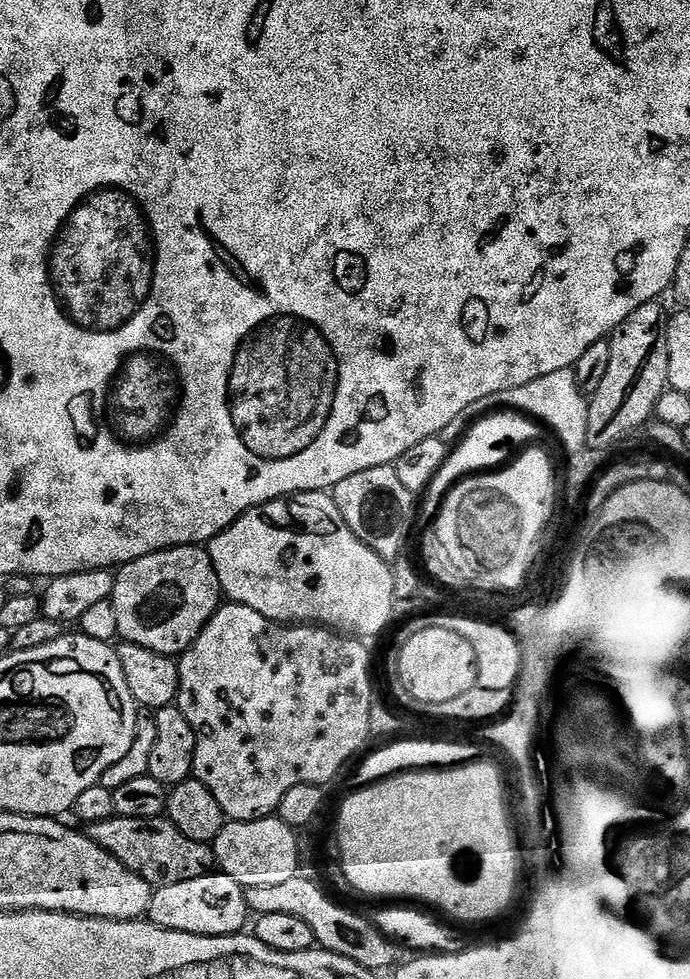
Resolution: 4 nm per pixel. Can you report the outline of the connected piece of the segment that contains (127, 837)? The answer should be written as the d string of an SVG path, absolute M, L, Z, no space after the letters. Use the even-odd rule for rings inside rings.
M113 814L109 820L99 820L87 829L86 835L102 850L106 850L124 868L142 878L153 889L174 886L178 882L190 882L190 878L202 878L214 868L214 852L208 844L186 838L164 816L154 818L126 818Z

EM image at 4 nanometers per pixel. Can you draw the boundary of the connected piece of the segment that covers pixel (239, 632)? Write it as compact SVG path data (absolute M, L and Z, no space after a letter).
M224 602L206 622L196 641L182 653L178 660L180 685L176 690L175 707L179 708L186 722L190 722L196 735L192 776L198 782L202 782L202 786L206 786L210 794L214 794L214 802L222 806L224 815L229 821L265 820L279 809L286 790L292 790L294 786L307 784L328 786L340 771L341 773L345 771L344 763L367 740L370 740L368 722L374 697L372 697L372 676L368 673L368 648L364 644L367 643L347 634L337 634L323 626L289 626L268 620L262 614L258 614L258 610L250 610L250 606Z

